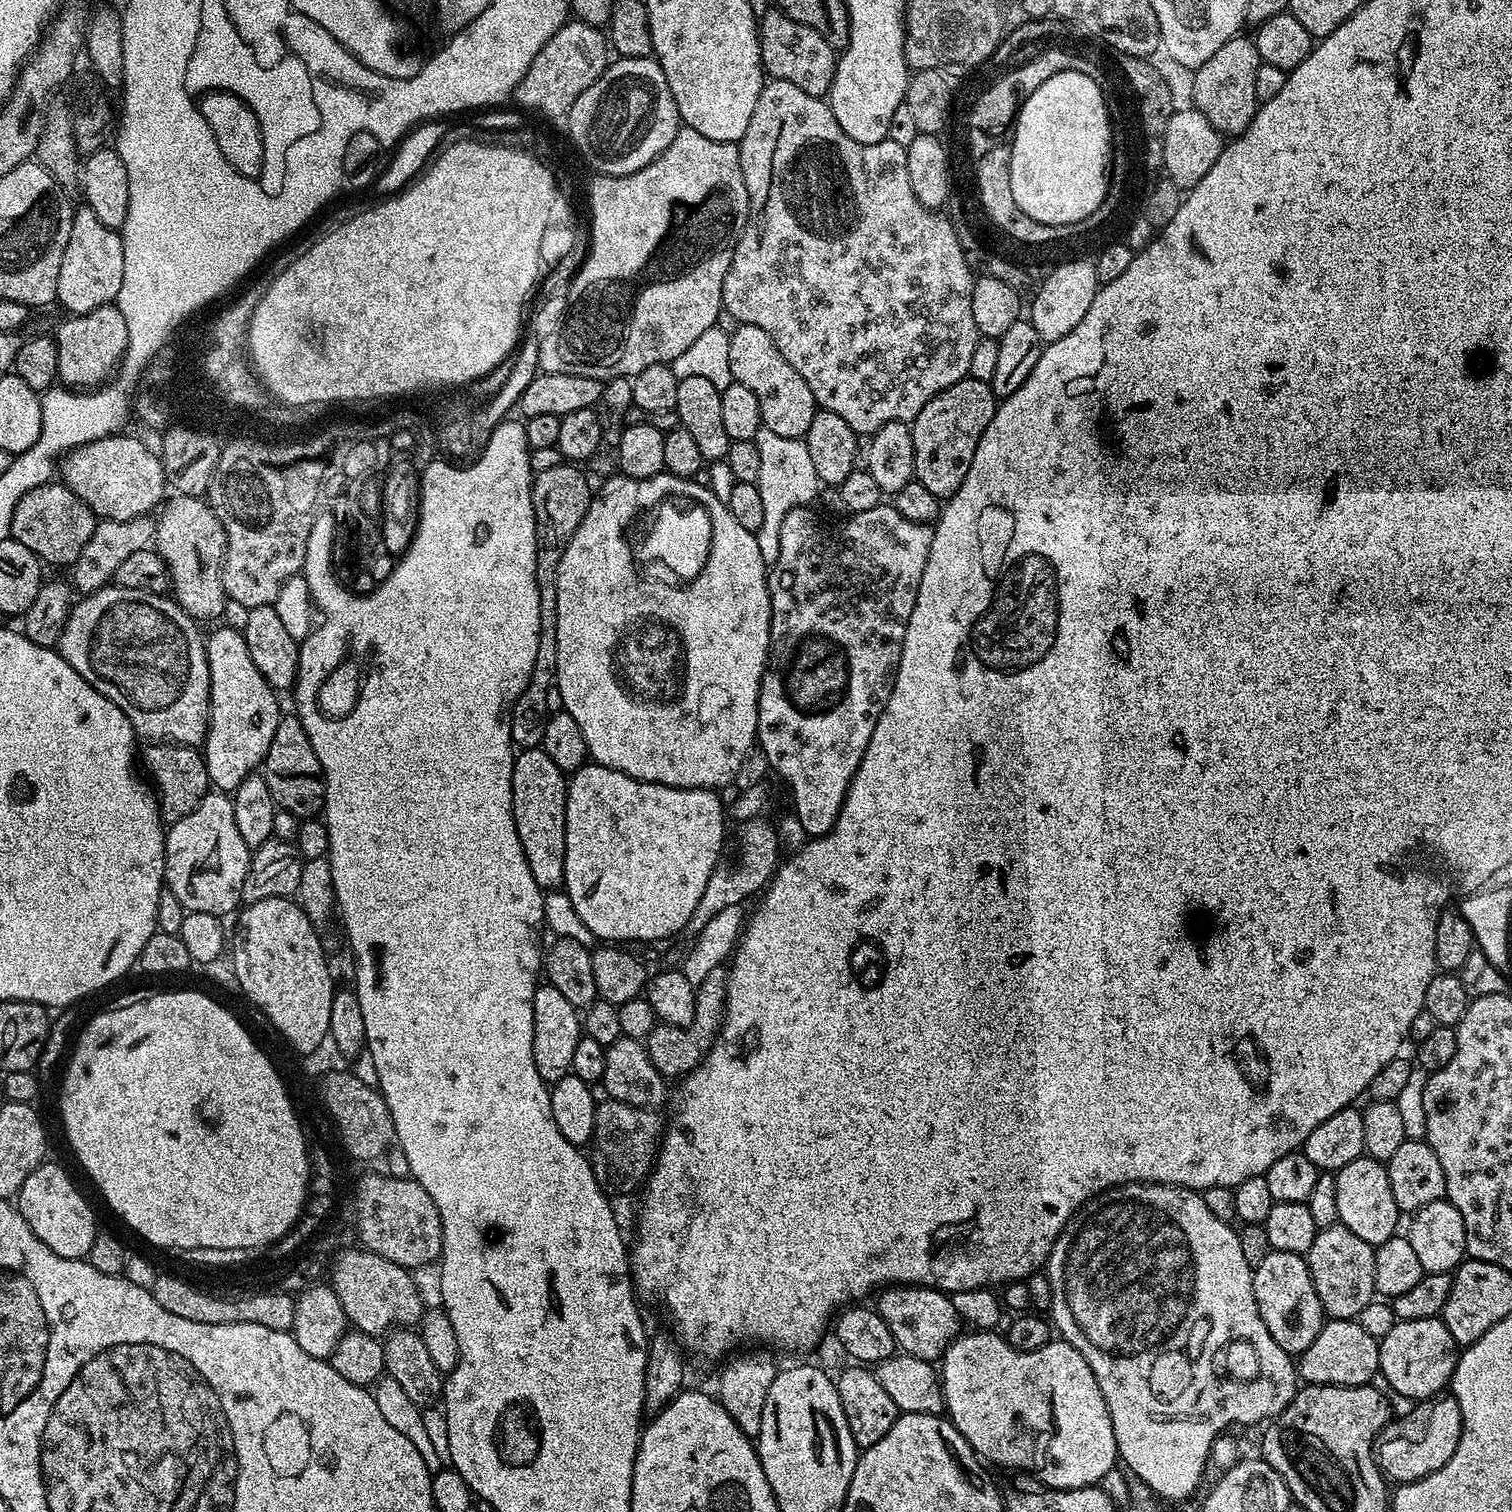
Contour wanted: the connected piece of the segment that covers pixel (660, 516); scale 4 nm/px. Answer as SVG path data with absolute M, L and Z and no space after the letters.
M673 498L671 500L662 500L655 504L649 512L643 513L638 521L638 529L640 528L640 544L635 549L637 561L641 565L644 564L665 564L674 575L680 576L681 581L687 582L695 578L702 570L702 566L706 566L708 555L710 554L710 542L712 535L710 534L710 518L706 518L706 510L699 508L695 502L685 500L683 498Z

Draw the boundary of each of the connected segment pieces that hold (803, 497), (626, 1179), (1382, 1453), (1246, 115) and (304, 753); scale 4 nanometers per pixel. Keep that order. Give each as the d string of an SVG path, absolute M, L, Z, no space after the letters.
M762 426L755 441L759 455L759 473L755 486L758 494L762 494L762 526L758 526L755 532L756 541L762 562L765 566L771 566L778 562L782 518L786 518L795 508L811 505L812 499L822 491L822 485L803 439L782 438L782 434L774 434L774 430Z
M603 1099L596 1105L595 1134L590 1141L589 1160L595 1180L609 1194L628 1192L647 1179L655 1163L655 1150L664 1133L657 1111L649 1107L630 1105L613 1099Z
M1451 1394L1432 1396L1429 1400L1413 1403L1405 1416L1389 1419L1374 1441L1374 1455L1380 1471L1397 1485L1409 1484L1434 1474L1458 1450L1462 1434L1462 1410Z
M1241 34L1226 42L1202 67L1195 69L1192 80L1191 103L1218 130L1221 137L1235 138L1241 136L1256 116L1258 101L1254 94L1254 78L1262 62L1255 43Z
M281 715L278 730L274 730L274 738L270 741L270 750L266 750L262 775L277 809L301 818L315 817L323 809L324 771L318 762L318 754L314 754L314 746L310 746L310 738L306 730L302 730L302 722L296 715Z

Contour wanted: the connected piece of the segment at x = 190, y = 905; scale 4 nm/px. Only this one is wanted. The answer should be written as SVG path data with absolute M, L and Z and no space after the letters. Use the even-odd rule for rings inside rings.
M209 790L202 802L198 802L198 806L190 810L190 814L186 814L186 818L174 822L167 829L164 838L164 883L167 891L172 892L178 902L182 902L185 910L224 918L227 917L227 912L235 913L241 907L240 895L246 882L249 859L250 850L246 842L242 842L242 834L234 823L231 795L219 790Z

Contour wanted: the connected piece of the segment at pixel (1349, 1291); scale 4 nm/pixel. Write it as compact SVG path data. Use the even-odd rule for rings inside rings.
M1339 1222L1317 1231L1314 1246L1310 1246L1306 1259L1314 1290L1328 1320L1356 1320L1361 1310L1377 1295L1374 1286L1375 1257L1373 1245L1362 1242L1354 1230Z

